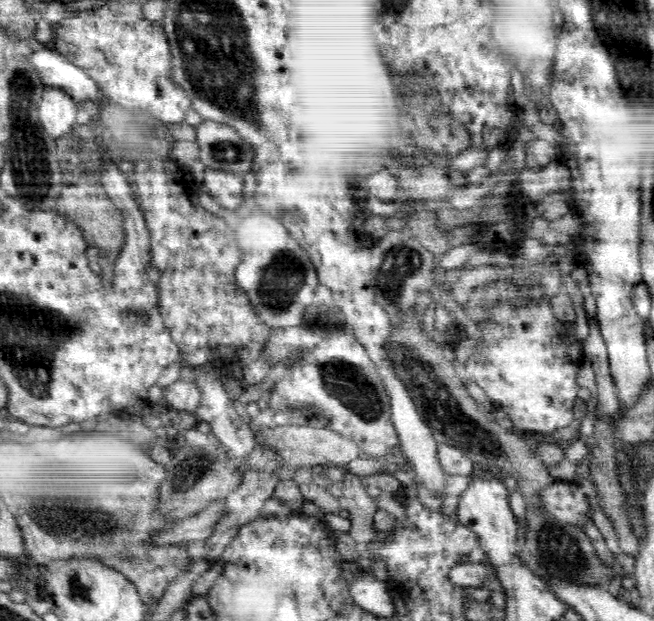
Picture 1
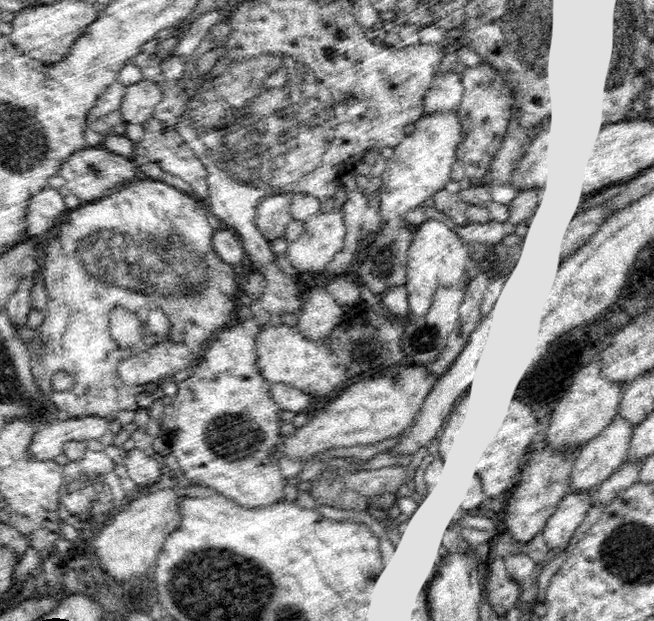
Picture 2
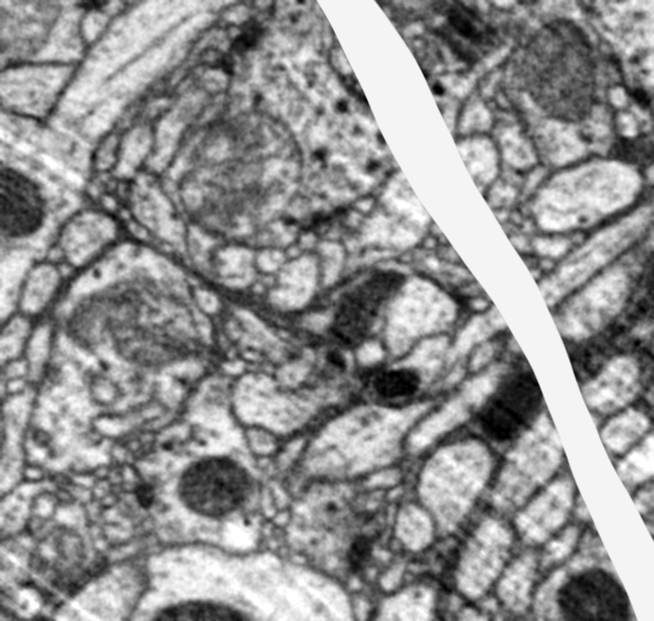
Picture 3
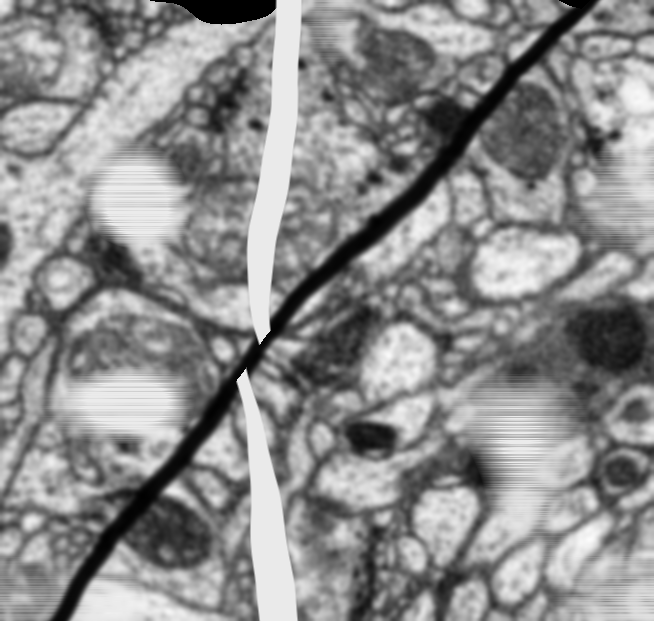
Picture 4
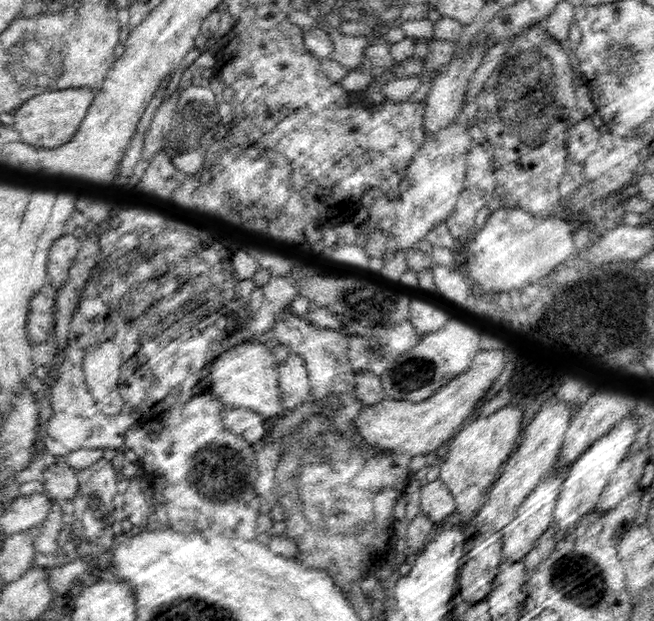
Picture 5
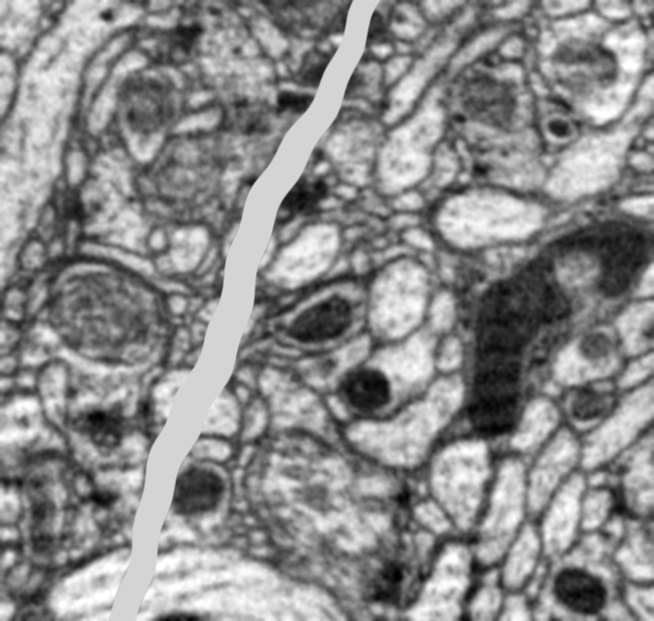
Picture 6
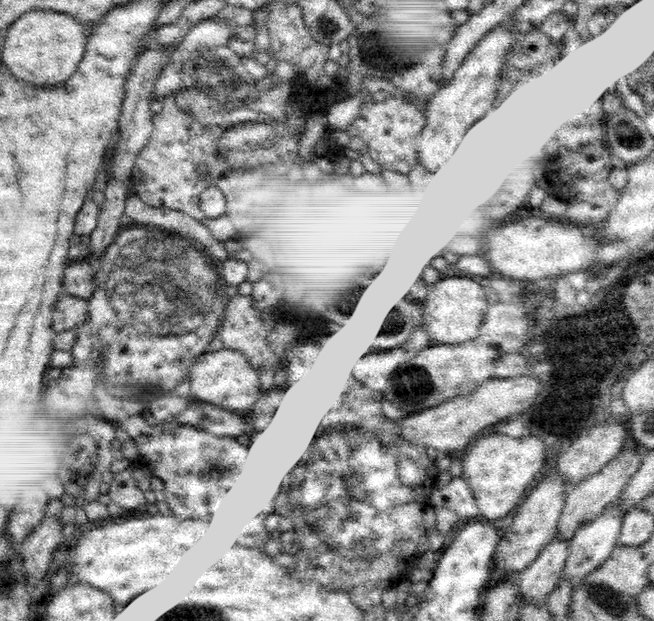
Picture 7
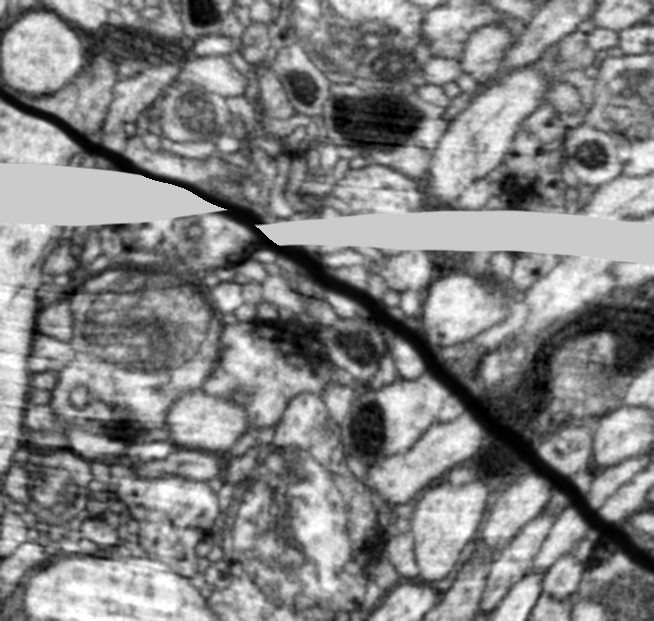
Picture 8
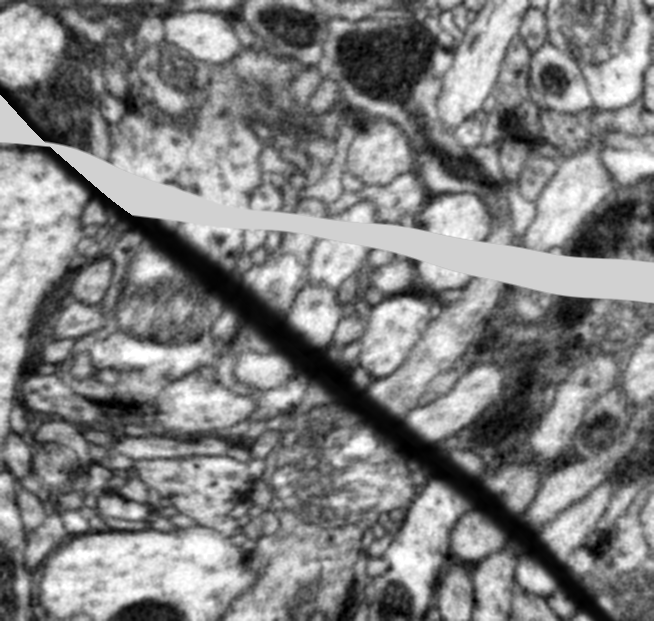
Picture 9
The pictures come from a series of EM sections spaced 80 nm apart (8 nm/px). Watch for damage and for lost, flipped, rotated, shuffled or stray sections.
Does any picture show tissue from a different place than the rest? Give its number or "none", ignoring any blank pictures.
1

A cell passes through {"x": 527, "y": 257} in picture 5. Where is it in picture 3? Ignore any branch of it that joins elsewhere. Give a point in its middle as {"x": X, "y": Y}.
{"x": 578, "y": 199}

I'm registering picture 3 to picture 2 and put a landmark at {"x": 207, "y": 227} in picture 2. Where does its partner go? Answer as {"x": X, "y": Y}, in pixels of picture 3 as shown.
{"x": 181, "y": 284}

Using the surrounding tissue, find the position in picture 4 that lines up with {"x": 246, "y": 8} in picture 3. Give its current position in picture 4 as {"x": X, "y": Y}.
{"x": 226, "y": 69}

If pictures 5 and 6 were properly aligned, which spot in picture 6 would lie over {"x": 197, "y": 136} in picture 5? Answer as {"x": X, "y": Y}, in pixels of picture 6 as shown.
{"x": 145, "y": 121}

